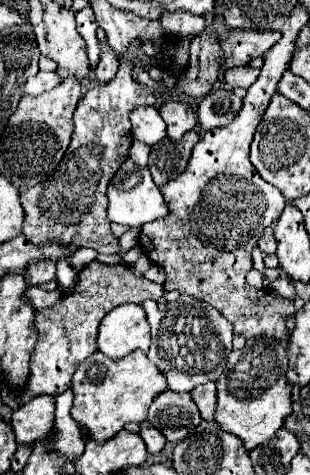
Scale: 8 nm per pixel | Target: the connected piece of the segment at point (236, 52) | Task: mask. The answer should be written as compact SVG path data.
M215 18L213 28L219 34L219 42L225 52L223 70L249 64L257 56L265 56L281 38L279 30L275 32L227 32L227 28L219 24L219 18Z

